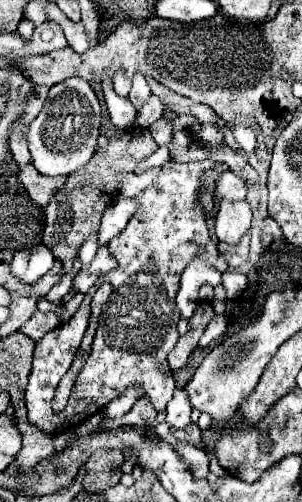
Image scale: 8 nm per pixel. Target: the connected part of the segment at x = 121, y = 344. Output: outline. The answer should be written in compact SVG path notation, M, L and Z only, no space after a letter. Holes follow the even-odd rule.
M212 160L196 164L168 162L162 166L162 172L154 180L154 184L134 196L134 200L138 202L136 214L132 216L128 226L108 244L108 250L118 260L118 268L110 270L104 276L104 280L112 284L110 300L102 306L92 350L76 378L76 384L72 386L68 404L60 414L52 412L52 398L60 378L68 372L86 332L92 294L86 294L86 300L80 304L78 312L68 324L60 324L58 328L48 332L34 348L34 362L30 372L32 384L28 384L25 390L28 422L32 426L48 432L50 436L56 436L68 428L82 424L88 416L100 412L108 402L118 400L130 386L142 386L144 395L152 402L154 410L164 412L176 390L166 358L178 340L180 310L176 308L176 294L180 286L180 274L184 272L192 256L198 256L208 264L212 264L211 260L215 258L204 256L210 250L212 240L208 236L208 226L198 204L200 176L212 166ZM146 276L150 276L150 288L148 284L144 286Z

